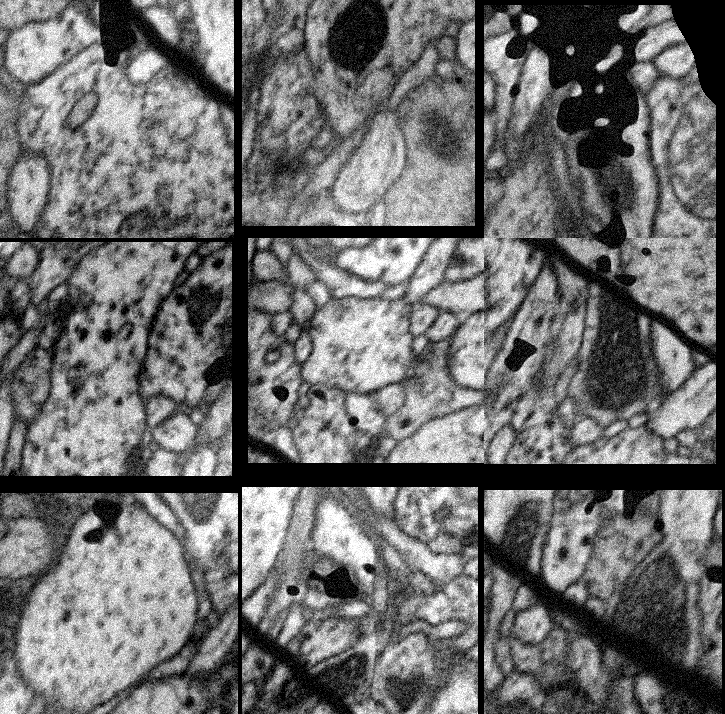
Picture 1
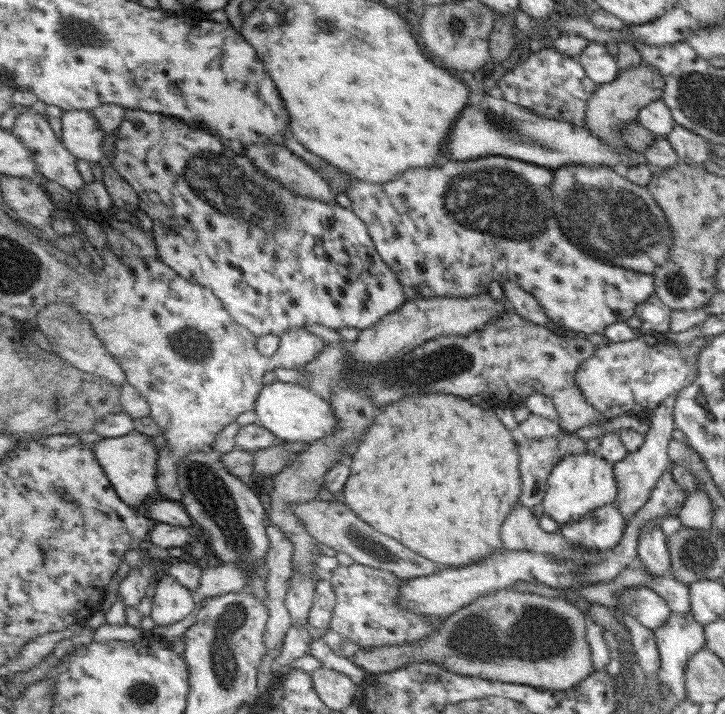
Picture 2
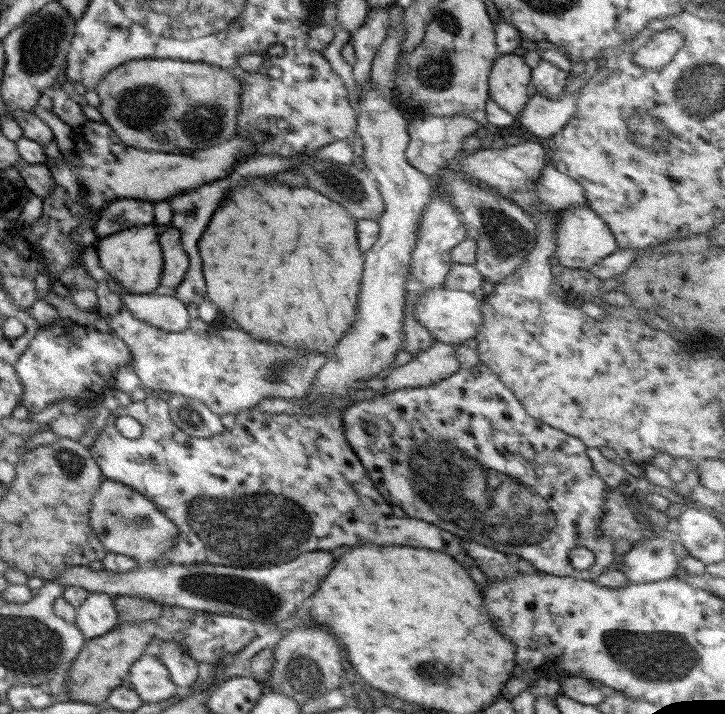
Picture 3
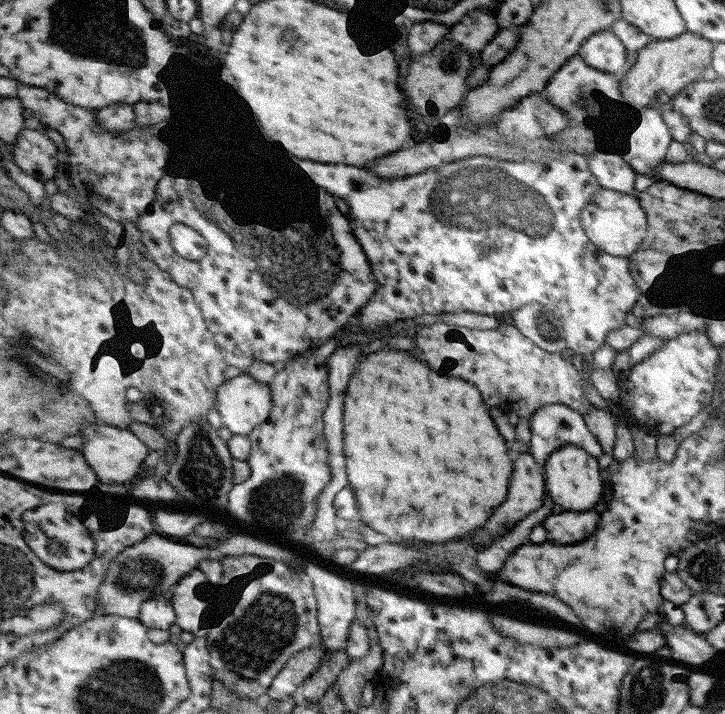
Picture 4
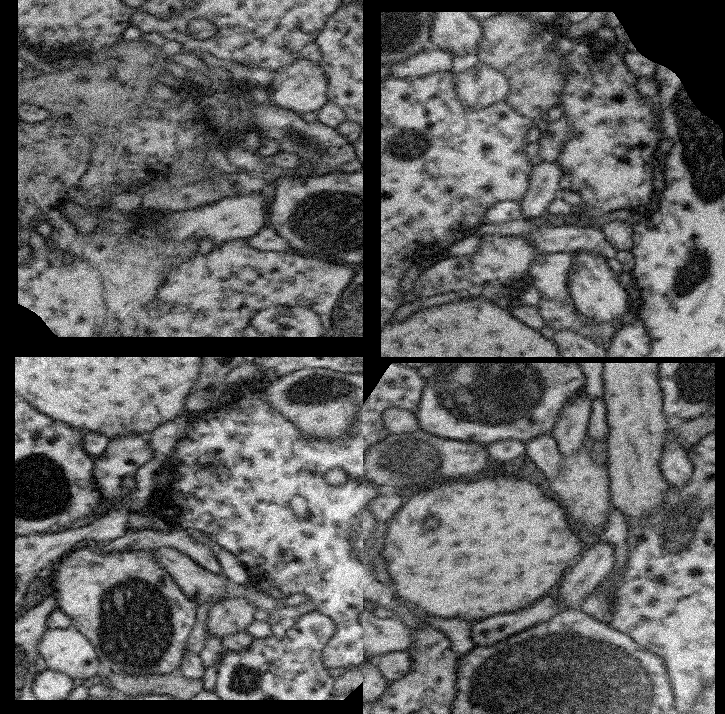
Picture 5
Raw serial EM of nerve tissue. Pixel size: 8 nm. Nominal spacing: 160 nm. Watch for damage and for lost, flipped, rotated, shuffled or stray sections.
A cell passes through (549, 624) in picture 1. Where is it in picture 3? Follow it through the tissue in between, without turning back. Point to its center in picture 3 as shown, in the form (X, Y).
(149, 677)

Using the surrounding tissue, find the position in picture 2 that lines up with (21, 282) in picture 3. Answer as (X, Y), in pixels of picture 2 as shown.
(691, 453)

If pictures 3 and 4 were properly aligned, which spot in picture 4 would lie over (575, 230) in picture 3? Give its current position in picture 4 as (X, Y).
(135, 479)

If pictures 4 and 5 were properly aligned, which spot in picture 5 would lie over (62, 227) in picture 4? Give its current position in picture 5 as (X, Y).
(67, 81)

